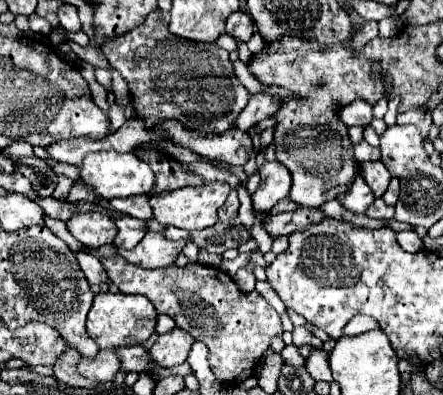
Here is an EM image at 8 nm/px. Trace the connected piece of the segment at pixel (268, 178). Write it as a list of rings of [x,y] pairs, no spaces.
[[[278,160],[266,162],[262,166],[260,176],[262,176],[262,182],[256,194],[252,194],[252,202],[254,202],[254,210],[266,212],[266,210],[272,210],[276,202],[288,198],[292,176],[290,176],[290,170]]]

